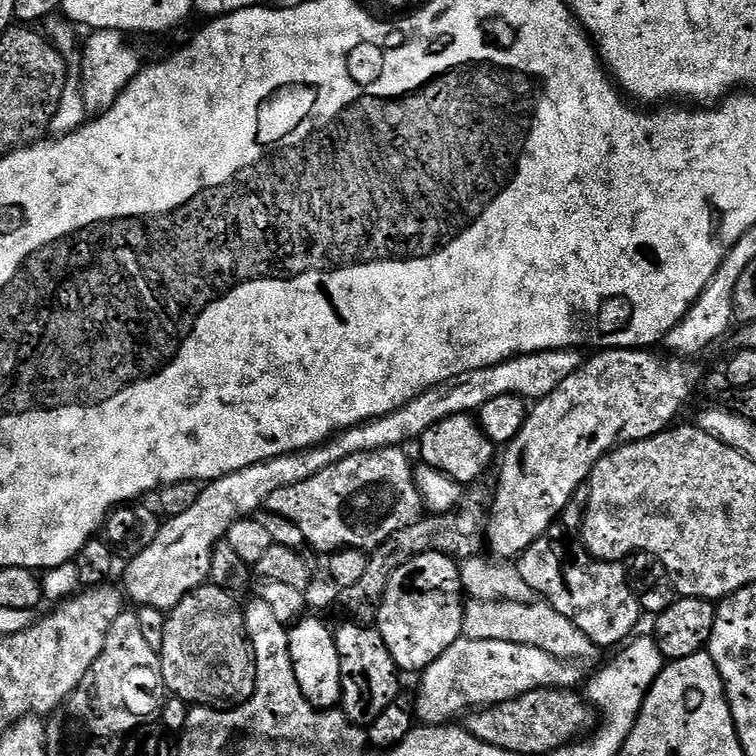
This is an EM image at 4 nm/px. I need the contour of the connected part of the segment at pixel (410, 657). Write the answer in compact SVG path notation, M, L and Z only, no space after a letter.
M431 551L417 552L405 560L408 561L405 564L403 561L388 577L388 585L380 600L374 624L401 673L416 672L415 674L420 674L434 662L438 662L438 658L442 658L442 654L446 654L446 650L450 650L450 646L454 646L454 642L458 642L465 635L466 597L464 583L460 577L461 565L453 557L444 552Z

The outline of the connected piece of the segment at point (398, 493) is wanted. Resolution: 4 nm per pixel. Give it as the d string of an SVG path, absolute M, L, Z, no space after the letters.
M403 447L383 448L340 460L306 482L282 486L274 490L266 505L267 511L289 519L302 530L311 547L314 546L318 551L326 552L325 554L337 553L341 549L383 549L386 541L402 530L417 524L426 512L424 500L416 485L413 461L408 461L404 451Z

